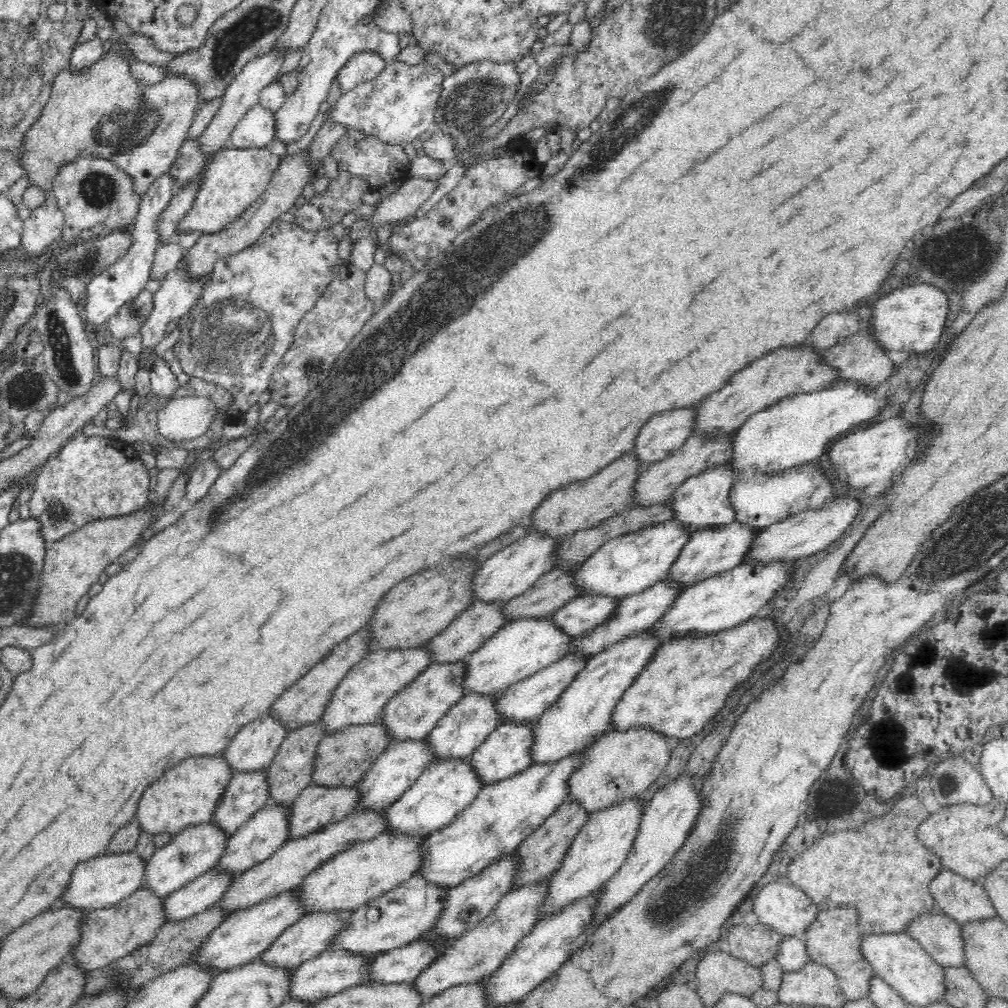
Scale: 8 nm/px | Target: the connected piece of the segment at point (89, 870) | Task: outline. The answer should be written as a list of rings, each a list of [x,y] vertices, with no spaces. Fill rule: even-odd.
[[[133,852],[122,854],[102,854],[78,864],[72,872],[70,884],[59,896],[63,906],[76,910],[98,910],[120,902],[130,896],[135,890],[141,888],[143,880],[144,860],[138,858]]]

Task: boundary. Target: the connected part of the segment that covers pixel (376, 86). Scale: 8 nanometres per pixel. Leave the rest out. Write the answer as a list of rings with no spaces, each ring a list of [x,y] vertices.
[[[394,61],[375,79],[345,92],[329,108],[327,123],[354,128],[366,136],[373,136],[382,145],[418,145],[420,134],[433,128],[435,110],[442,92],[443,74],[426,61],[416,65]]]

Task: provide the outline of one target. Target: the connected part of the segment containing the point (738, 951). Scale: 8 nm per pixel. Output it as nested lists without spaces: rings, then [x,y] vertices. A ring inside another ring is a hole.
[[[746,923],[729,928],[727,941],[730,952],[736,958],[742,958],[749,966],[761,969],[762,964],[775,959],[780,941],[784,935],[763,926]]]

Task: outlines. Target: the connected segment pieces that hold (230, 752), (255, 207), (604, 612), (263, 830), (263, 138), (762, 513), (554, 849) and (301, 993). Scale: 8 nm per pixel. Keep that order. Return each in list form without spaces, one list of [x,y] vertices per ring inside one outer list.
[[[270,716],[244,725],[220,754],[232,773],[263,772],[288,730]]]
[[[307,153],[284,155],[282,165],[272,173],[270,184],[266,187],[266,190],[263,190],[262,194],[259,194],[258,198],[242,214],[239,214],[222,230],[215,233],[205,233],[198,238],[196,244],[185,251],[185,257],[176,269],[185,274],[189,278],[189,282],[206,280],[209,274],[214,271],[218,259],[244,250],[259,239],[263,230],[266,230],[275,218],[288,212],[288,210],[293,210],[297,197],[302,194],[302,190],[304,190],[304,186],[308,184],[310,178],[311,171],[307,167],[307,160],[309,159]]]
[[[576,596],[546,618],[566,636],[579,637],[596,630],[598,624],[604,624],[614,614],[618,601],[611,598]]]
[[[266,804],[257,810],[234,834],[226,841],[224,850],[218,860],[211,866],[211,872],[220,874],[239,874],[256,863],[266,860],[275,850],[278,850],[287,837],[287,809],[282,806]]]
[[[256,104],[244,114],[232,131],[228,147],[262,149],[275,139],[273,113]]]
[[[815,461],[774,474],[745,471],[733,476],[729,502],[734,510],[737,524],[764,529],[774,523],[783,522],[805,511],[818,511],[834,498],[834,487],[825,471]]]
[[[566,801],[550,815],[550,818],[535,828],[534,832],[529,834],[512,854],[517,858],[517,870],[511,878],[511,890],[532,886],[548,878],[560,866],[572,839],[578,834],[588,817],[589,815],[577,802]]]
[[[326,948],[317,957],[302,962],[300,966],[291,969],[287,999],[314,1004],[322,998],[328,998],[328,996],[339,994],[350,987],[362,985],[366,980],[364,974],[366,974],[366,968],[370,962],[372,962],[371,958],[354,956],[345,950]]]

